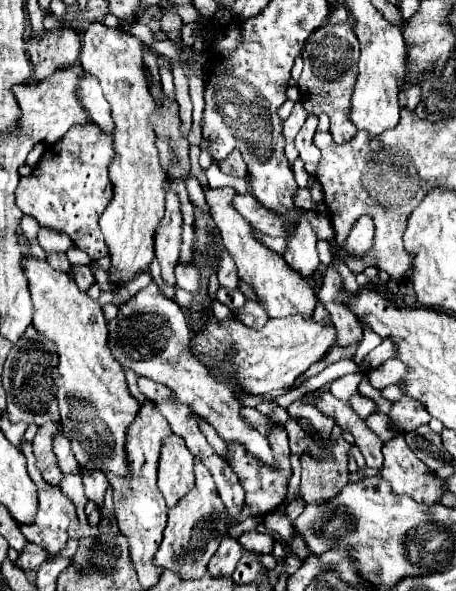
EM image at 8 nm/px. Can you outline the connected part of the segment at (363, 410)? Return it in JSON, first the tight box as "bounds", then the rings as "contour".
{"bounds":[351,395,377,419],"contour":[[[357,395],[357,397],[353,397],[353,401],[351,401],[351,407],[355,409],[355,413],[359,413],[359,417],[361,419],[367,419],[371,413],[375,413],[377,411],[377,405],[363,405],[361,403],[361,395]]]}

